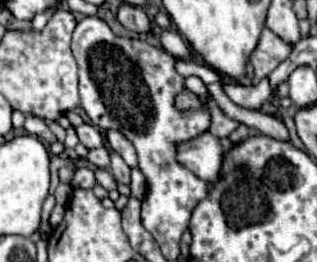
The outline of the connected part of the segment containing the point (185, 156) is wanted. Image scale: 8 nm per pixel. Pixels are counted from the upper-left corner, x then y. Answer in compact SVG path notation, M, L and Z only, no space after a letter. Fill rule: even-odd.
M203 132L185 144L177 144L177 162L205 182L213 182L221 170L221 144L211 132Z

